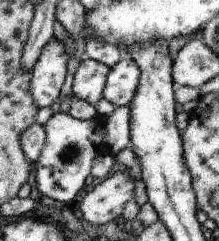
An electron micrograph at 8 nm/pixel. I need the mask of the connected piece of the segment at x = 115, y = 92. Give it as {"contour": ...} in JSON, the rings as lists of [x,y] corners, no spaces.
{"contour":[[[127,57],[109,68],[102,89],[102,98],[114,108],[127,106],[138,84],[139,68]]]}

